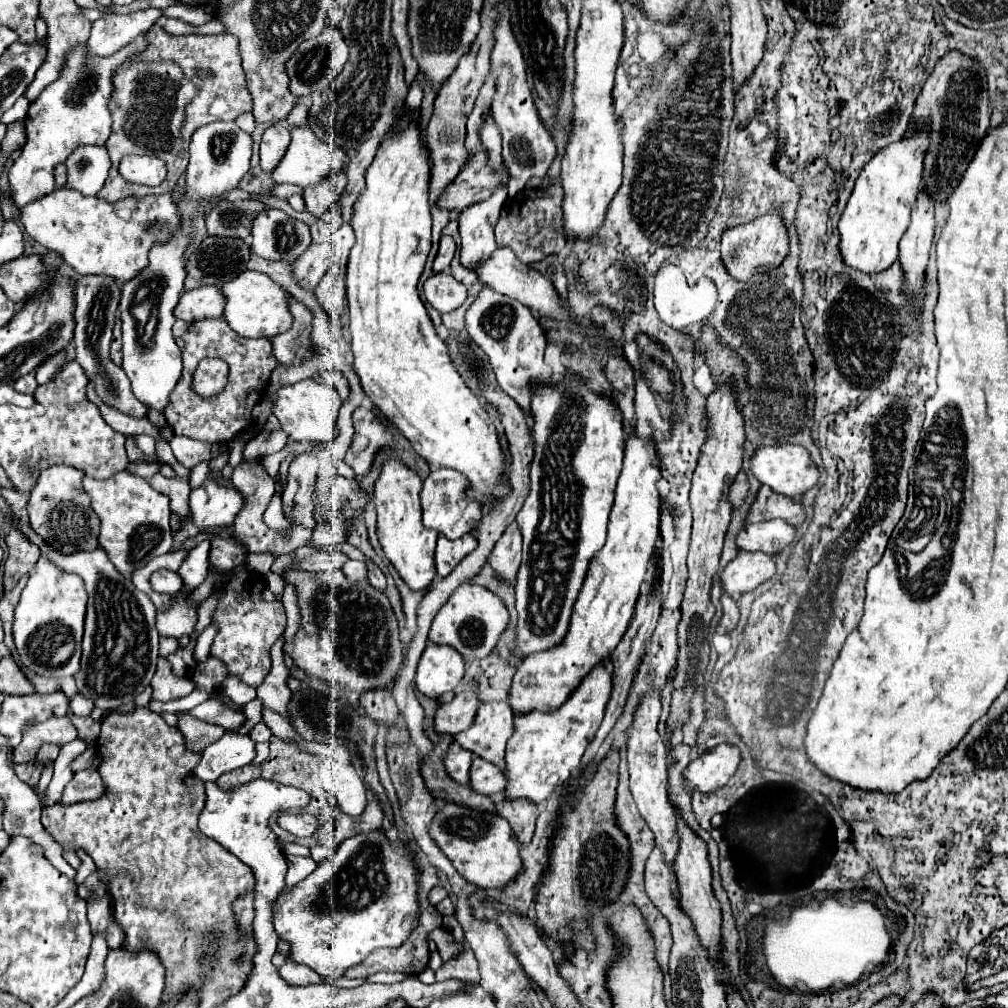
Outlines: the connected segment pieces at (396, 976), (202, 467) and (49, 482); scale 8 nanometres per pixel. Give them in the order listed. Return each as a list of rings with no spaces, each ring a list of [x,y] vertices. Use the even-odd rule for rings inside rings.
[[[376,973],[368,981],[370,983],[398,983],[398,981],[404,981],[408,977],[410,975],[406,975],[406,973]]]
[[[200,461],[198,465],[194,465],[190,469],[190,487],[196,489],[196,485],[200,485],[206,479],[208,471],[210,471],[210,461]]]
[[[70,465],[46,467],[42,469],[38,483],[26,503],[34,533],[42,537],[44,543],[50,545],[54,551],[60,551],[64,555],[70,555],[76,551],[94,551],[100,547],[98,543],[100,519],[90,507],[90,497],[82,487],[82,479],[84,479],[84,473],[76,467],[70,467]]]

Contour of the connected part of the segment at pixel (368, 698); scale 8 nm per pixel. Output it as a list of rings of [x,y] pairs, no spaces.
[[[374,691],[374,693],[362,693],[360,707],[368,717],[372,717],[376,723],[384,723],[386,727],[390,723],[396,723],[398,719],[398,707],[394,703],[394,697],[390,691]]]

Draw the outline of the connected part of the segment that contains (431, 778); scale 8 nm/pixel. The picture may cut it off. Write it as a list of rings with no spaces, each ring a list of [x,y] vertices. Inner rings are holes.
[[[426,729],[426,735],[434,743],[434,751],[430,753],[430,757],[422,761],[422,777],[426,781],[428,791],[444,801],[454,801],[458,805],[466,805],[466,807],[482,809],[482,811],[494,811],[494,803],[490,801],[488,795],[480,795],[472,787],[458,785],[454,779],[448,777],[444,769],[444,757],[450,745],[454,743],[454,737],[436,733],[432,729]]]

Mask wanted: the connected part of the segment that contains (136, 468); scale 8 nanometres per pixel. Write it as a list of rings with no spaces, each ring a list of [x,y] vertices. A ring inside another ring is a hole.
[[[154,463],[154,465],[128,465],[126,471],[130,471],[130,473],[134,471],[136,475],[140,475],[144,479],[150,479],[156,473],[160,473],[160,469],[162,469],[162,463]]]

